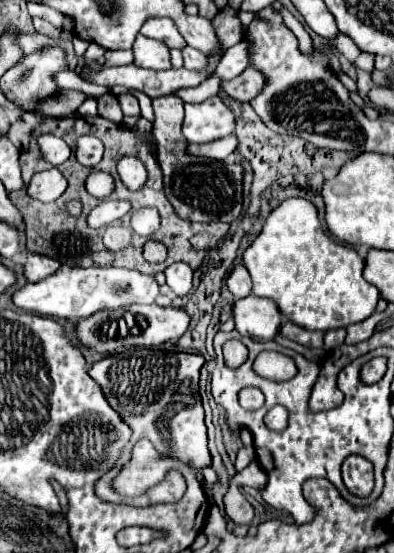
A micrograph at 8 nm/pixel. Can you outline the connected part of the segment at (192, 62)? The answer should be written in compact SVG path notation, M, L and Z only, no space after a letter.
M189 45L183 49L183 59L187 61L187 69L203 69L205 65L205 55Z

